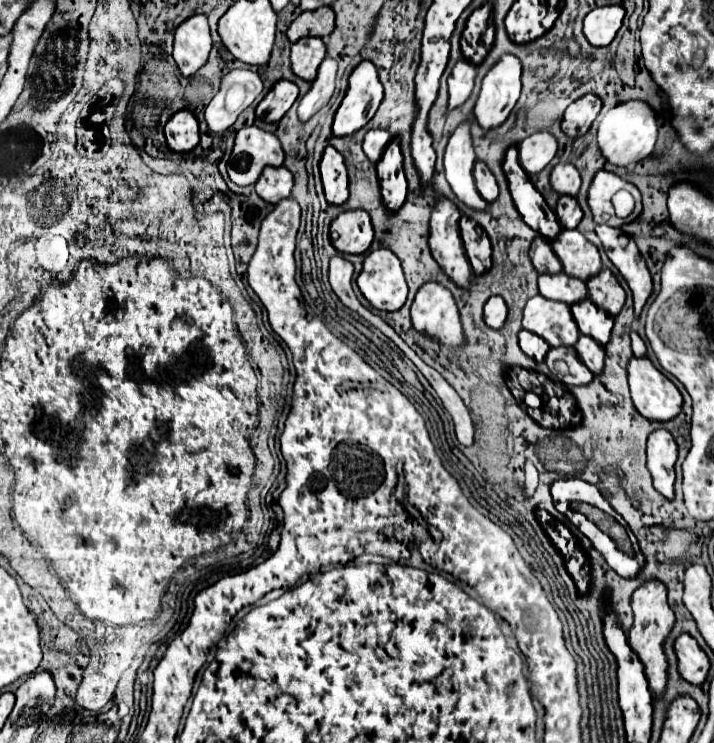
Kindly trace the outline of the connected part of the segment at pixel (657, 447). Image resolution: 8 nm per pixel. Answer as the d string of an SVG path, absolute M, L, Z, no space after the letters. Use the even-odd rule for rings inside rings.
M664 429L654 431L648 437L648 471L654 481L654 489L666 499L674 499L674 463L678 457L678 447L672 435Z

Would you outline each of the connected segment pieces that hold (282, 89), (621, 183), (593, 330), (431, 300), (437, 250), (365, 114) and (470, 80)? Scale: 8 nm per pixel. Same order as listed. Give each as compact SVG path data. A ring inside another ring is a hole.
M280 79L266 93L266 97L258 103L256 117L262 119L262 121L268 121L268 123L276 123L292 107L296 97L298 97L298 87L292 81L288 81L288 79Z
M600 169L596 173L592 185L590 185L590 191L588 191L588 205L590 205L592 213L594 213L596 223L606 223L606 225L612 225L612 227L620 227L620 225L624 225L624 223L628 223L628 221L632 221L632 219L636 219L640 215L640 211L642 211L642 195L640 195L638 187L632 185L630 181L618 177L612 171ZM620 189L630 191L634 195L634 199L636 199L636 207L626 219L618 217L614 213L614 207L612 207L612 195L616 191L620 191Z
M590 299L572 305L572 315L574 315L582 335L590 335L602 347L610 341L610 333L612 333L612 327L614 327L614 317L610 313L602 311L600 307L596 307L594 303L590 303Z
M426 283L412 303L412 325L418 333L446 347L466 347L466 335L452 293L440 283Z
M442 199L438 207L432 213L430 219L430 251L442 271L452 279L458 287L470 287L472 283L472 267L470 261L466 259L460 231L458 231L458 221L460 221L460 211L452 201Z
M362 61L350 75L348 91L334 115L332 135L344 137L364 127L376 113L382 101L382 83L378 81L376 67Z
M460 59L450 77L448 77L448 91L450 91L450 99L448 99L448 109L456 109L460 107L472 93L474 89L474 77L476 77L476 65Z

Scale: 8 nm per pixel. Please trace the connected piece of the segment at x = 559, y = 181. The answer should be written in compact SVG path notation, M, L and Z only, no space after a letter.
M558 163L552 169L550 185L560 195L574 197L578 193L578 189L580 189L580 173L578 173L578 169L572 163Z

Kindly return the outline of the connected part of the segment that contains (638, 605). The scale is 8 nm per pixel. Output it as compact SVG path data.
M650 581L642 585L632 595L632 609L634 609L634 625L628 633L628 643L644 665L644 675L648 679L650 691L654 693L656 699L662 699L666 693L666 683L668 683L668 659L664 653L664 641L668 639L676 621L674 611L670 609L666 601L666 587L658 581Z

